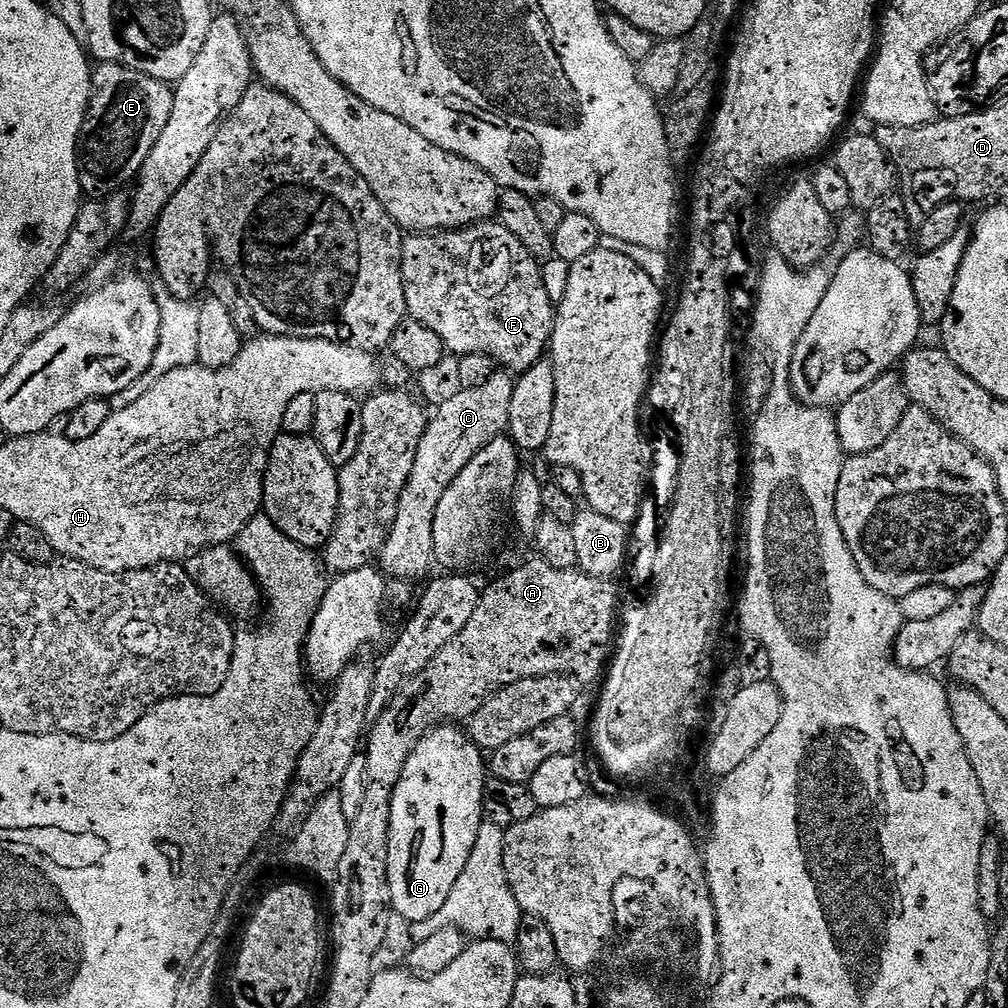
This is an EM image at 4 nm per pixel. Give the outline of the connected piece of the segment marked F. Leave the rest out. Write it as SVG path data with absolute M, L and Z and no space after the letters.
M498 222L473 224L470 228L445 228L443 232L418 232L405 235L402 246L402 282L406 290L408 316L422 322L422 326L430 326L430 330L434 330L434 334L442 338L445 349L449 353L456 352L457 357L489 355L490 358L496 360L501 369L512 374L524 373L545 359L550 348L555 320L555 305L546 292L546 286L543 285L541 265L541 261L534 259L530 250L526 250L526 246L522 246L522 242L518 242L518 238L514 238L514 234L510 234L510 230L506 230Z

